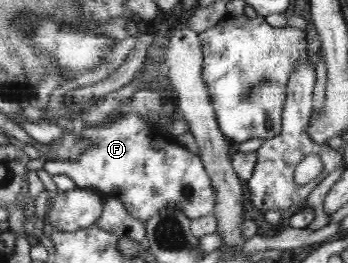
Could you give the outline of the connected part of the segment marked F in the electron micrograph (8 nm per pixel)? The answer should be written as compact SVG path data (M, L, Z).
M126 113L123 115L116 115L116 118L112 119L111 123L103 124L101 126L89 126L88 128L84 128L81 132L81 138L91 139L93 144L81 154L81 158L77 158L77 160L53 160L46 161L43 169L49 172L49 174L57 175L57 174L66 174L70 176L77 187L84 189L91 189L92 191L97 191L103 195L106 199L110 198L119 198L119 200L123 201L125 207L127 207L127 211L129 211L129 215L131 217L135 217L135 219L139 219L143 221L145 224L146 220L149 220L149 217L152 217L154 214L157 214L163 207L167 205L175 205L175 207L179 207L183 213L190 218L190 220L201 218L207 215L211 215L213 209L215 208L216 194L214 194L214 188L212 187L212 182L210 181L209 175L205 170L204 164L202 163L201 157L199 155L195 155L186 149L184 145L179 142L173 143L166 140L166 138L160 134L161 128L155 126L155 124L147 124L144 120L139 118L135 113Z

